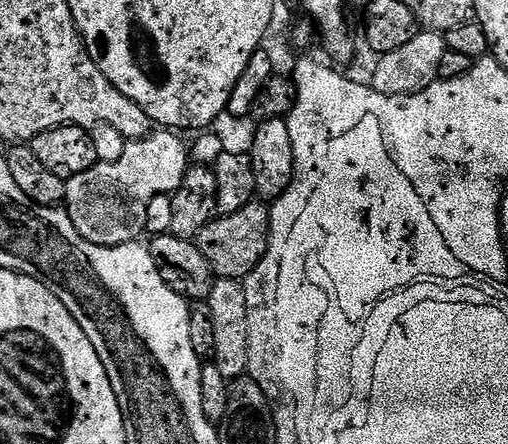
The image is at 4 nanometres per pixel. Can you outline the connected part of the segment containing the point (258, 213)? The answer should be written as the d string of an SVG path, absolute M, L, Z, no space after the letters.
M250 203L234 213L214 216L197 233L195 243L218 278L248 277L261 262L261 256L269 250L269 209L257 204L261 203Z

